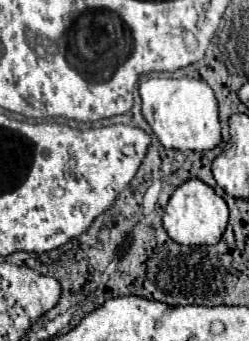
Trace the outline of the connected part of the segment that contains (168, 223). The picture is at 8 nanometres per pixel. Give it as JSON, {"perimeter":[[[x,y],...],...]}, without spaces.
{"perimeter":[[[187,179],[171,193],[163,215],[163,227],[167,235],[181,245],[215,245],[227,227],[227,219],[229,209],[223,197],[201,179]]]}

